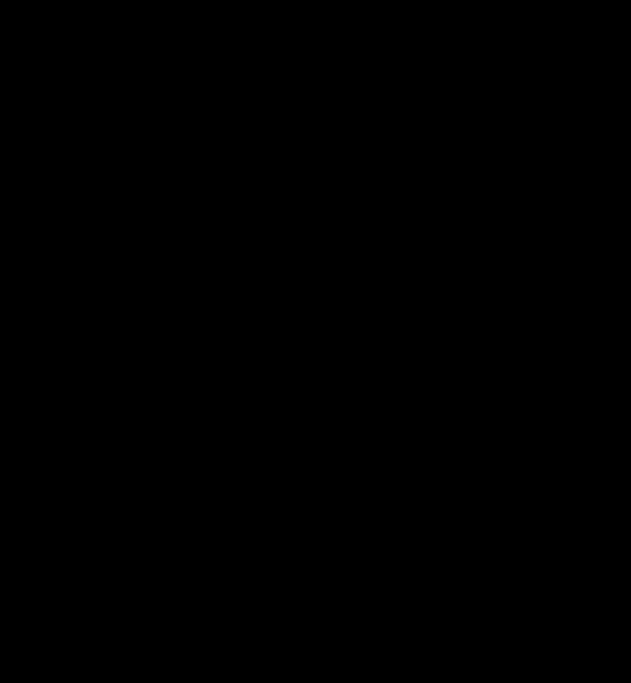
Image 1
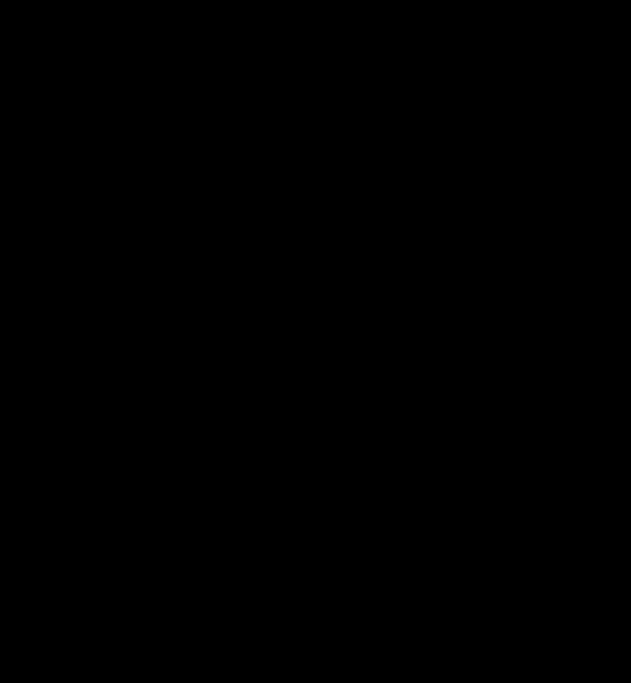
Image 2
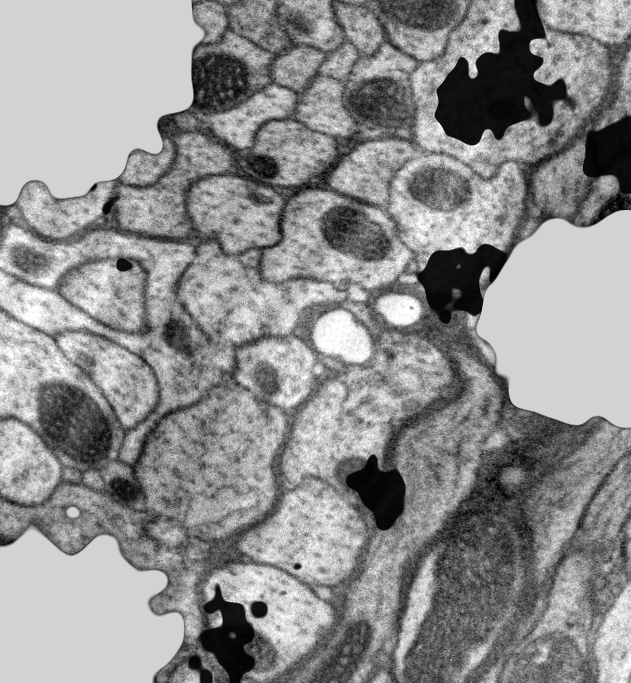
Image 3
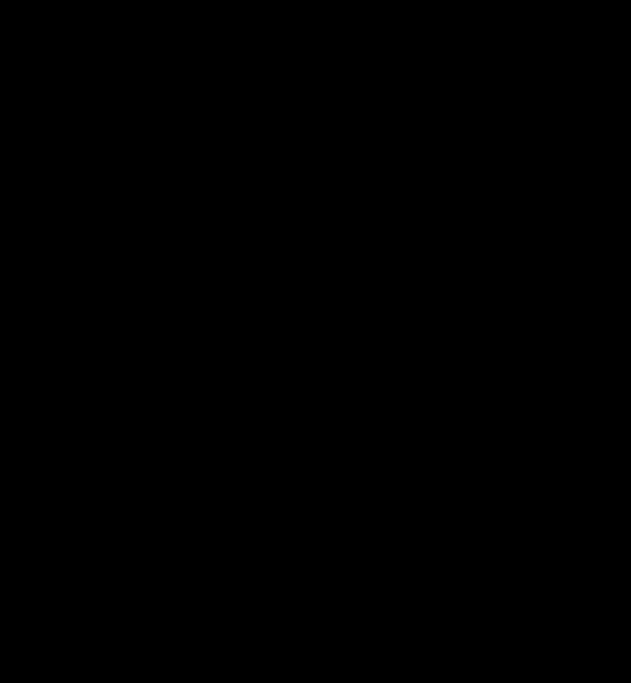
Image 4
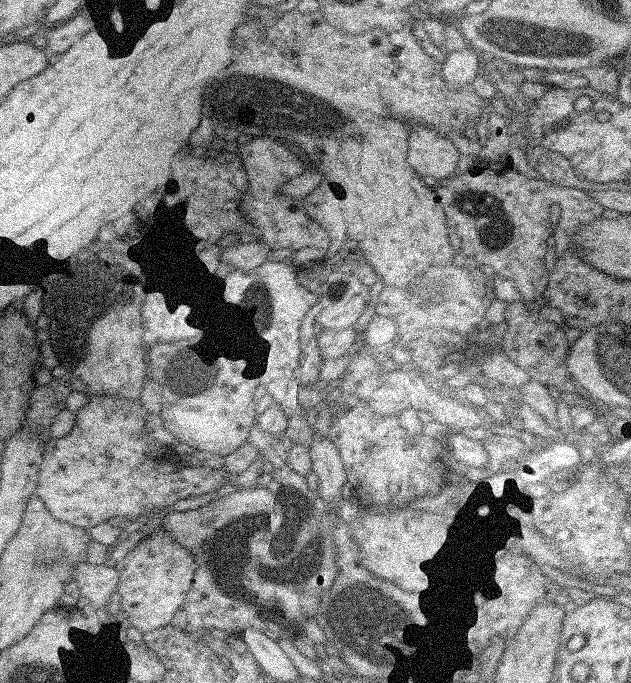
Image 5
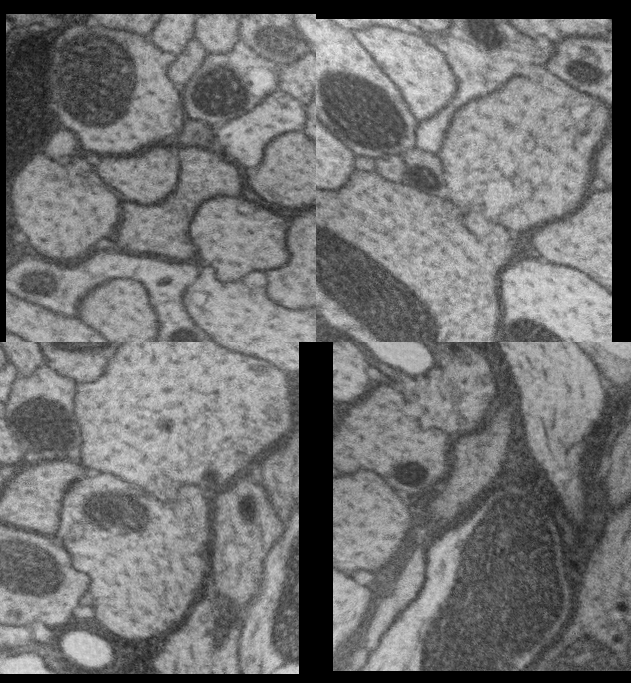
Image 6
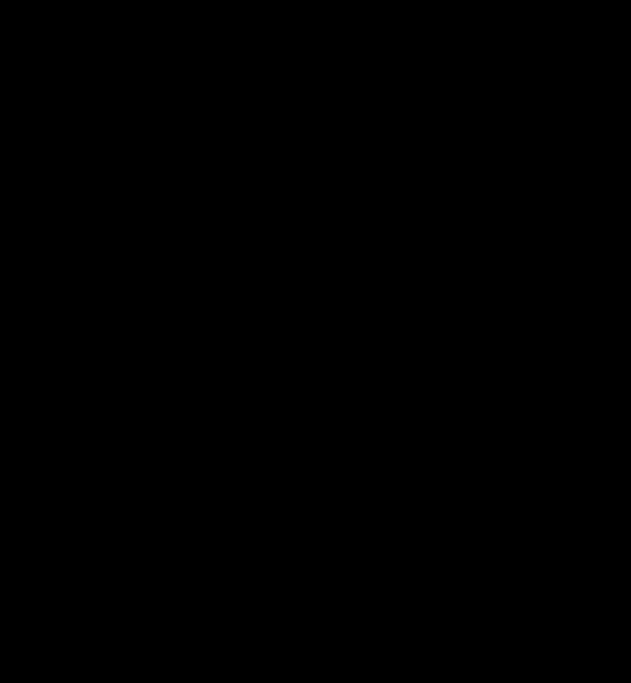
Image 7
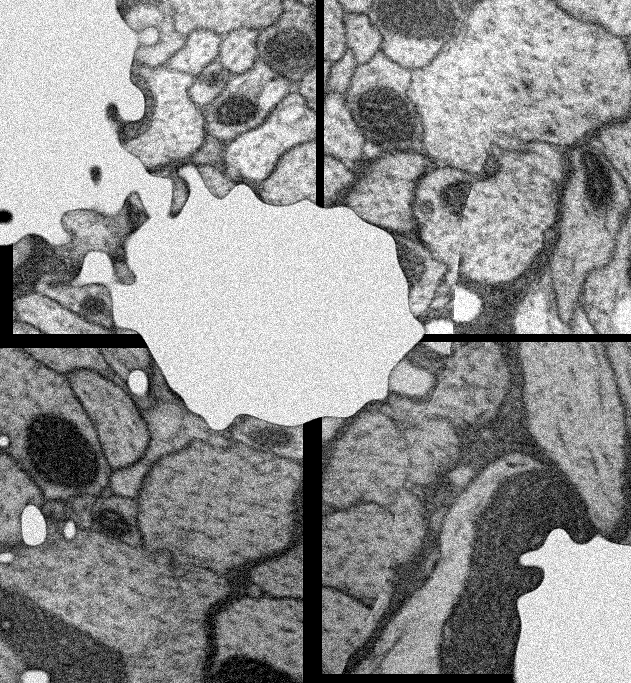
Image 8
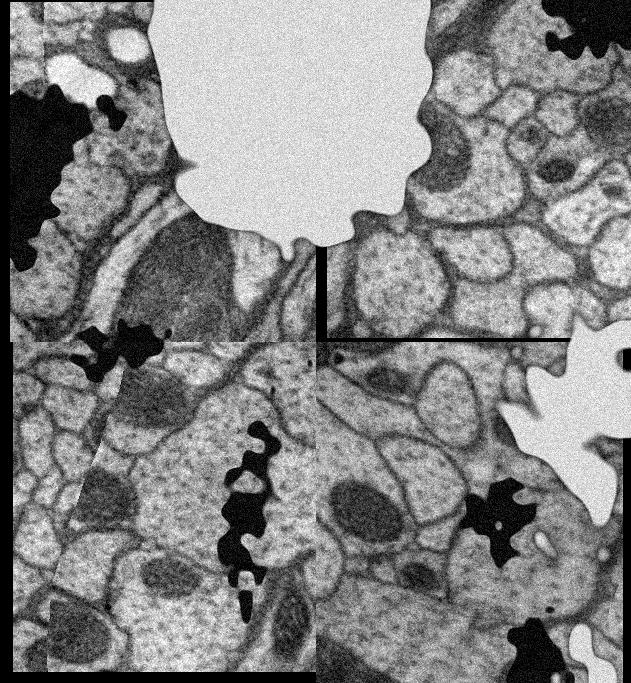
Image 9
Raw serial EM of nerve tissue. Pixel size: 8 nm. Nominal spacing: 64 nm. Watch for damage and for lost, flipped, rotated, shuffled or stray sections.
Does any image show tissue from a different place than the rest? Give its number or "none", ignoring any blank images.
5

